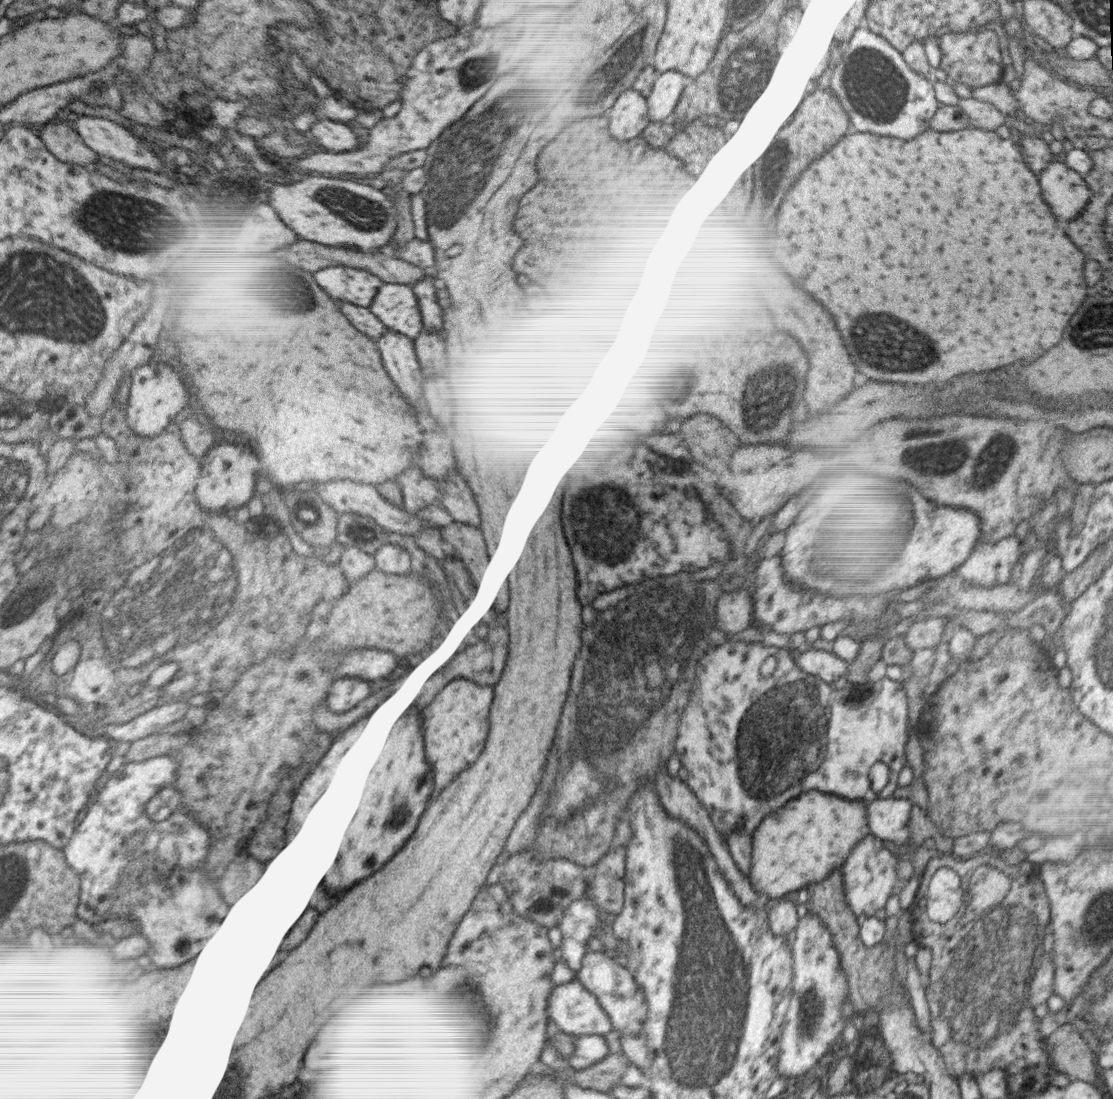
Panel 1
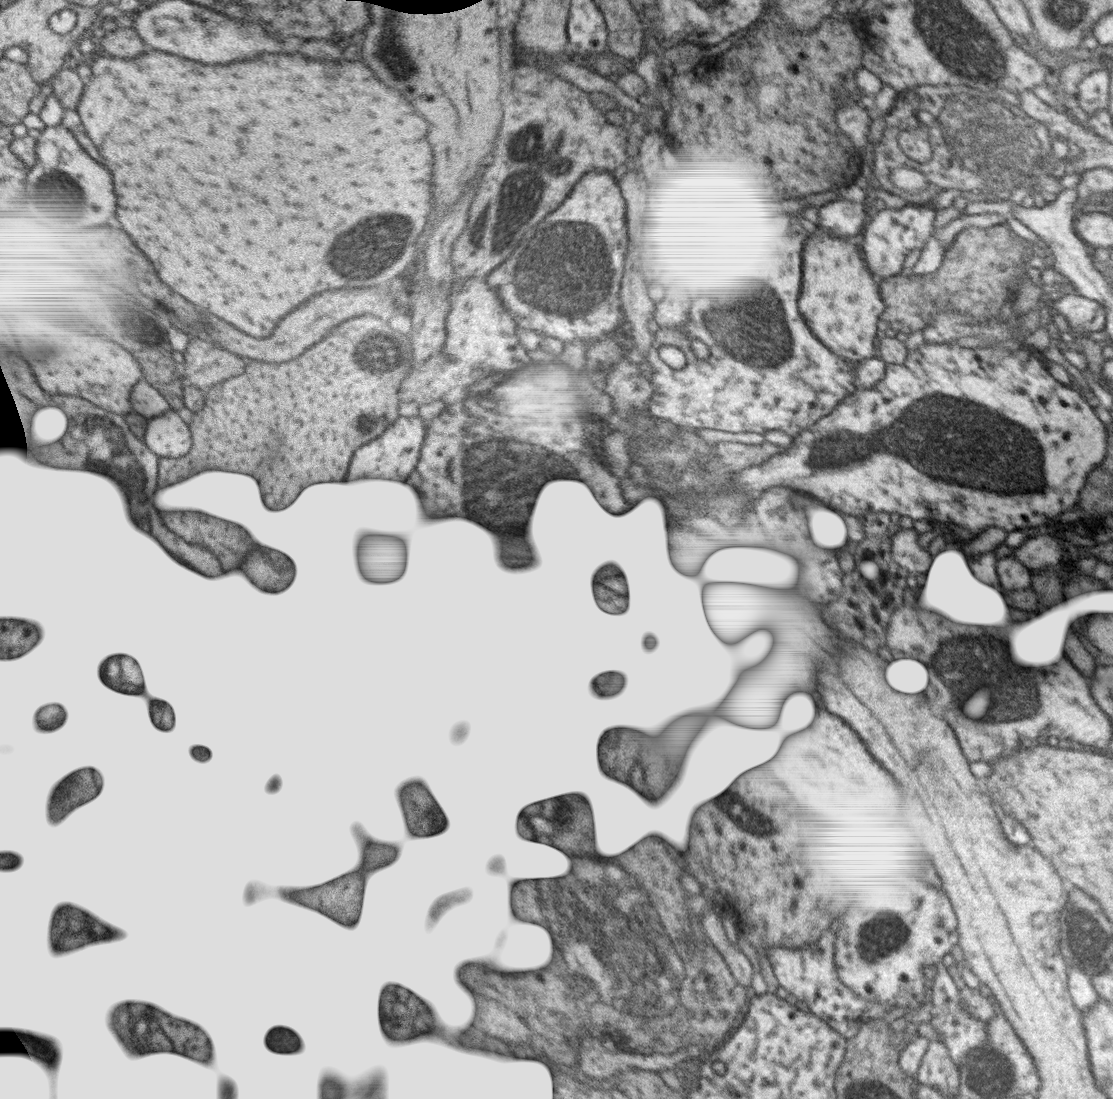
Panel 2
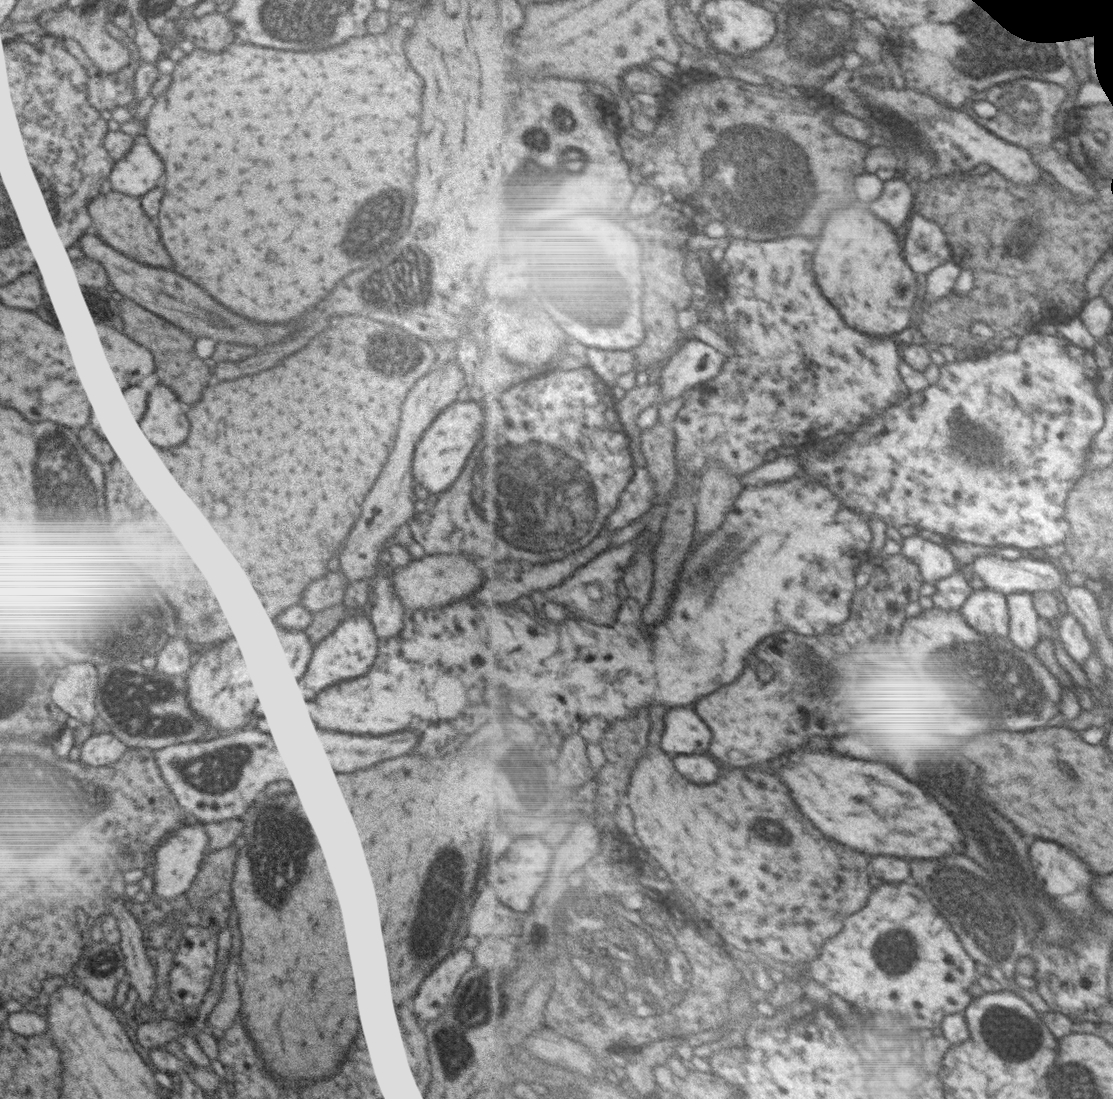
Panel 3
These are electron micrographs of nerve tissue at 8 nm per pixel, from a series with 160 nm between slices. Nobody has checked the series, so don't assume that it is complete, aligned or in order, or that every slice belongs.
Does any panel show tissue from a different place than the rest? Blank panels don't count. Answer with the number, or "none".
none

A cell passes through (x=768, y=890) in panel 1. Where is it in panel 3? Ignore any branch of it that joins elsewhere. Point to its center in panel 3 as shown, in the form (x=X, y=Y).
(x=860, y=265)

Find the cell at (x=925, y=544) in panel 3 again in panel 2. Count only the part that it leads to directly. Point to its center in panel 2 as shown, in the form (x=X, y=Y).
(x=909, y=548)

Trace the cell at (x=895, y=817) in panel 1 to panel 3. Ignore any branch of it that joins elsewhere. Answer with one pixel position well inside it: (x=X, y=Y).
(x=896, y=207)

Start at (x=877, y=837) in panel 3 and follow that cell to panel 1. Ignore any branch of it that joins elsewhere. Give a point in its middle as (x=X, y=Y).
(x=386, y=795)

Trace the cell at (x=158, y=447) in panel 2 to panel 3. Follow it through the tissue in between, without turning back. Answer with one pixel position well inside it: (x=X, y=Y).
(x=165, y=425)

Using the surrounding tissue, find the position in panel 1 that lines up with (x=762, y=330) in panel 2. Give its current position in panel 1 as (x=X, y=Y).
(x=781, y=756)

